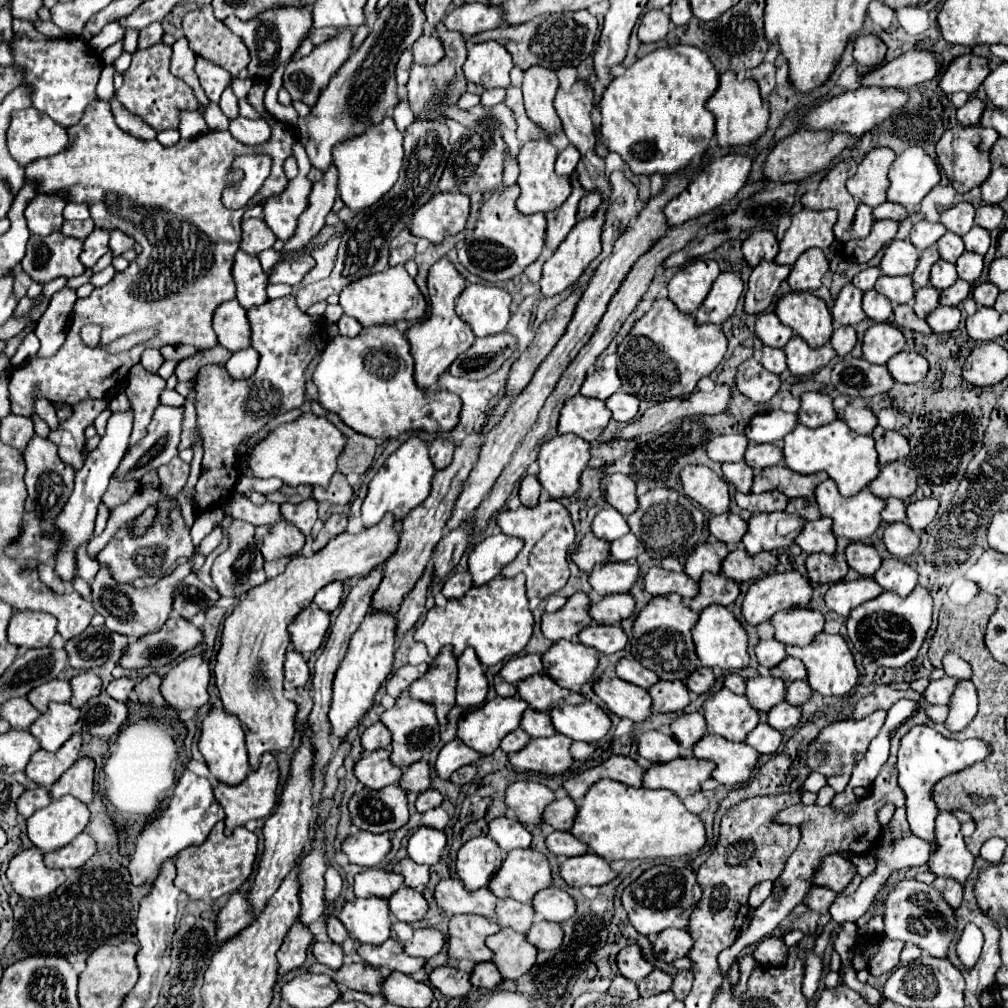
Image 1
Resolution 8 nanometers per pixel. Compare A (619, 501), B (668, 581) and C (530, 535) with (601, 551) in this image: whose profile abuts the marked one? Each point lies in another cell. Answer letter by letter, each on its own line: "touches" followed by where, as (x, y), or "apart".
A: apart
B: apart
C: touches (571, 549)

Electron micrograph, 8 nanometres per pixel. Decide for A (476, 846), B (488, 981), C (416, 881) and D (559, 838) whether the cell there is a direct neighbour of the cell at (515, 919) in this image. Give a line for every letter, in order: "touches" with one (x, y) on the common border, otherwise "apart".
A: apart
B: apart
C: apart
D: apart

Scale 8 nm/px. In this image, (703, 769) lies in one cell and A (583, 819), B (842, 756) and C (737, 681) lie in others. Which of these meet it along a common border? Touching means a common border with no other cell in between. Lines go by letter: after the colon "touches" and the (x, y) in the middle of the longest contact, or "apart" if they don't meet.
A: touches (665, 789)
B: apart
C: apart

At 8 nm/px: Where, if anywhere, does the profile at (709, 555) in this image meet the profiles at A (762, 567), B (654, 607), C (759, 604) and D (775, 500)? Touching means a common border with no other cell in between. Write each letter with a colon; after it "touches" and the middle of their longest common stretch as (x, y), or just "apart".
A: touches (723, 562)
B: apart
C: apart
D: apart

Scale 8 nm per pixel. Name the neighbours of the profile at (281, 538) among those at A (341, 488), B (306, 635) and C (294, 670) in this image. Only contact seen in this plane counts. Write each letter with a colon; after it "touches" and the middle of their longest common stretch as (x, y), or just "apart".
A: apart
B: apart
C: apart

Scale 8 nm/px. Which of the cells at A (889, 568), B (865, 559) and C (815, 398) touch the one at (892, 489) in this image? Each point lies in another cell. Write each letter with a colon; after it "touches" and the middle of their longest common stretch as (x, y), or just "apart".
A: apart
B: apart
C: apart

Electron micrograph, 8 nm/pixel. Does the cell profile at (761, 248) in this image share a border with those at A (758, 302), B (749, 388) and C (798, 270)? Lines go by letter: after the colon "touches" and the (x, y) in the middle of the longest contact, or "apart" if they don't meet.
A: touches (762, 262)
B: apart
C: apart

